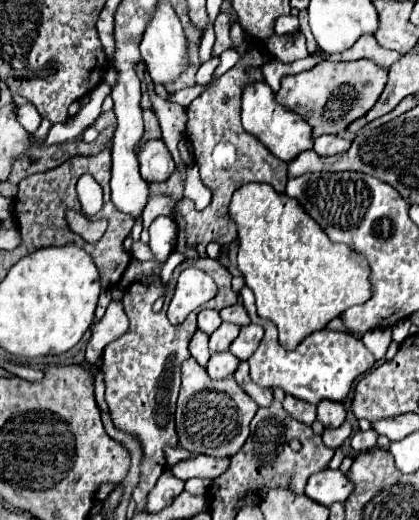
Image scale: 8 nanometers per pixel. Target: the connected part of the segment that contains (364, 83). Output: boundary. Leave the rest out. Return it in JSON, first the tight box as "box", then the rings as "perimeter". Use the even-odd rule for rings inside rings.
{"box":[275,59,387,137],"perimeter":[[[369,59],[357,61],[321,61],[309,71],[301,71],[297,75],[285,75],[281,79],[281,89],[275,93],[275,101],[293,109],[293,113],[301,115],[313,129],[313,137],[321,135],[339,135],[349,123],[363,117],[383,93],[387,81],[387,71],[377,67]]]}

